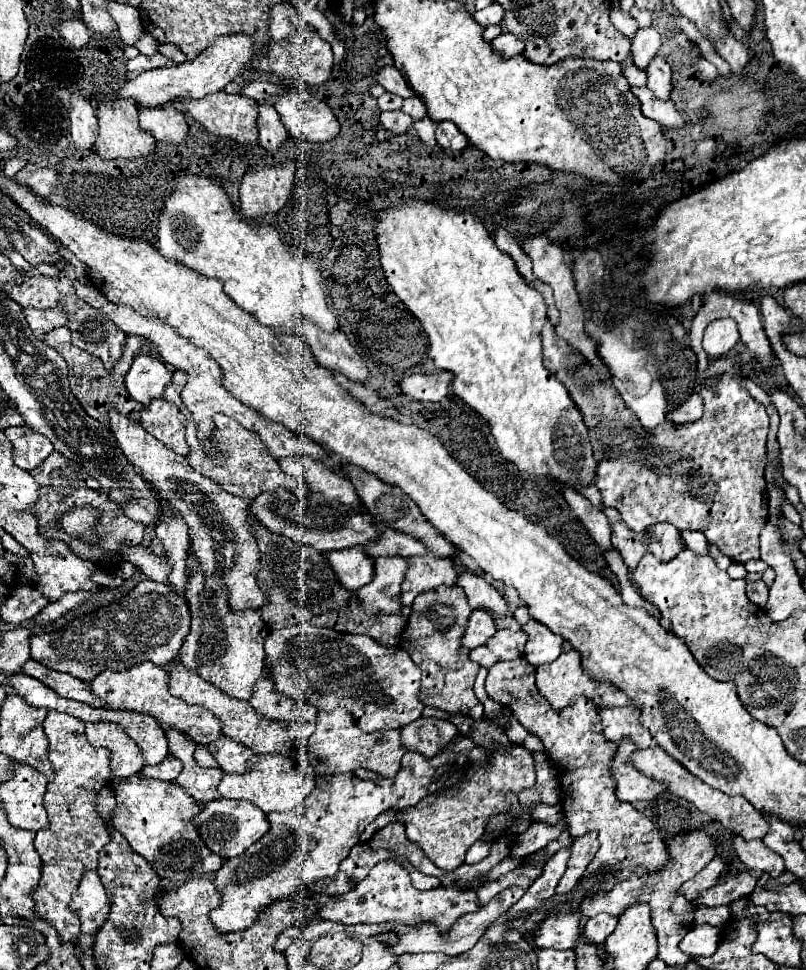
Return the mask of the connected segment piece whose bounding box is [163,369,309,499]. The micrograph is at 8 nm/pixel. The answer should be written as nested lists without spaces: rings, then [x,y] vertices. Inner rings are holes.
[[[177,369],[177,371],[173,373],[171,383],[169,383],[167,389],[163,391],[163,397],[165,397],[167,401],[171,401],[173,405],[177,405],[179,411],[187,417],[187,425],[185,425],[185,441],[187,441],[187,445],[189,445],[189,455],[187,455],[187,459],[189,459],[189,463],[193,465],[193,469],[197,469],[197,471],[203,473],[205,477],[211,477],[213,481],[217,481],[225,491],[229,491],[229,493],[233,493],[233,495],[237,495],[237,497],[245,497],[245,499],[255,499],[255,497],[257,497],[259,493],[263,493],[263,491],[277,491],[277,489],[293,491],[297,497],[305,497],[305,495],[309,493],[307,481],[295,479],[295,477],[285,475],[285,473],[281,471],[279,463],[271,457],[269,449],[263,445],[261,437],[259,437],[255,431],[247,431],[243,425],[235,423],[233,419],[229,419],[229,417],[221,413],[217,413],[213,417],[217,426],[213,439],[215,439],[215,443],[217,443],[225,453],[223,453],[223,461],[219,461],[219,463],[211,461],[211,459],[203,453],[199,441],[195,439],[195,423],[193,423],[193,419],[191,419],[191,413],[187,413],[187,407],[183,405],[183,401],[181,401],[181,397],[179,397],[179,391],[183,389],[185,381],[187,381],[187,373],[183,373],[183,371]]]

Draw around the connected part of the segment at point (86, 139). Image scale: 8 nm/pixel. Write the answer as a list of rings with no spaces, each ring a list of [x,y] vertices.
[[[73,95],[69,107],[69,119],[71,119],[71,135],[75,147],[91,149],[97,137],[97,117],[89,99],[81,95]]]

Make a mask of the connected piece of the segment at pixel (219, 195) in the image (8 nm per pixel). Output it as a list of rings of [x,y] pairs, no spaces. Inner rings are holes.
[[[177,175],[175,177],[175,189],[165,199],[163,209],[159,211],[155,247],[167,259],[175,259],[175,261],[187,265],[189,269],[193,269],[205,277],[217,277],[217,279],[225,281],[225,293],[239,307],[243,307],[245,311],[255,315],[259,323],[277,327],[285,335],[293,333],[291,327],[293,327],[295,313],[303,313],[305,317],[313,319],[319,327],[329,329],[329,331],[339,327],[337,317],[327,307],[327,299],[325,299],[325,293],[321,289],[323,277],[321,277],[321,271],[317,269],[317,265],[313,265],[311,261],[297,261],[285,249],[285,245],[279,239],[277,229],[271,223],[243,219],[235,211],[225,189],[209,177],[201,177],[201,175]]]

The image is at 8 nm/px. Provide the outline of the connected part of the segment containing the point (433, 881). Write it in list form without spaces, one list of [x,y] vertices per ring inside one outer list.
[[[405,861],[403,865],[405,865],[405,867],[409,869],[409,873],[411,873],[413,887],[417,887],[417,889],[431,889],[431,887],[439,887],[439,879],[437,879],[437,877],[429,877],[429,875],[423,875],[423,873],[415,871],[415,869],[411,867],[411,863],[409,863],[409,861]]]

